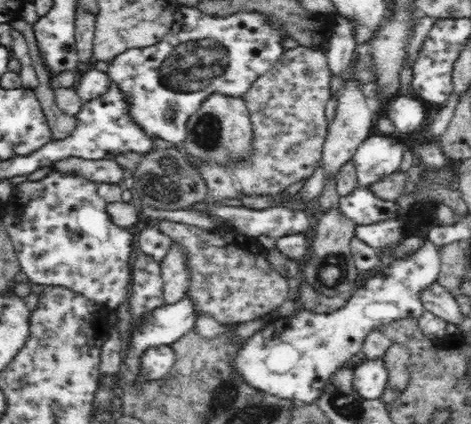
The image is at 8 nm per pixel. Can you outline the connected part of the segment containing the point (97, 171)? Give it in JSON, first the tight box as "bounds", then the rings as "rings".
{"bounds":[51,156,123,184],"rings":[[[71,156],[56,161],[51,168],[61,173],[86,177],[96,184],[117,184],[123,179],[123,168],[113,159],[88,160]]]}

